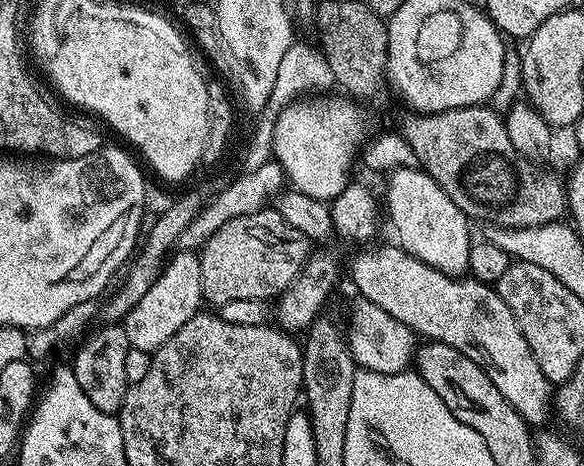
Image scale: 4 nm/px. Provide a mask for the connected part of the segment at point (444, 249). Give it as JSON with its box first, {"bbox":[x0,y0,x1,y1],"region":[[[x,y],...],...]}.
{"bbox":[385,167,470,278],"region":[[[402,167],[392,170],[388,177],[385,201],[389,204],[389,221],[397,232],[396,244],[406,249],[412,257],[435,267],[435,271],[460,278],[469,268],[470,218],[459,207],[455,207],[455,203],[451,203],[447,191],[443,191],[433,177],[425,174],[424,169]]]}

